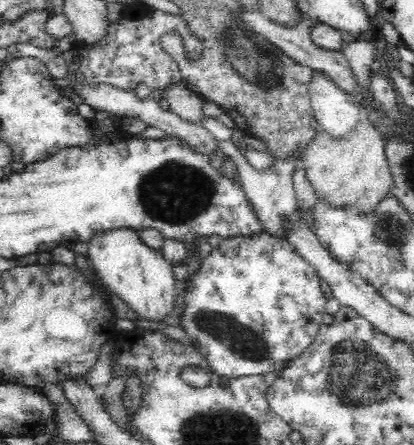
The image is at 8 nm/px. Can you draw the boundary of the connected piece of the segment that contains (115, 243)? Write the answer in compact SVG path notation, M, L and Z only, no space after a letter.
M122 228L116 231L91 234L86 253L102 284L116 294L138 318L168 324L168 316L181 308L178 298L173 267L166 262L159 251L148 248L140 241L136 231Z

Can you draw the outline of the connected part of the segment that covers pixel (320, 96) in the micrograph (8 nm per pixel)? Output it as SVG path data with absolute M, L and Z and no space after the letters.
M318 71L312 74L309 93L318 129L329 134L332 140L346 140L360 122L363 108Z

